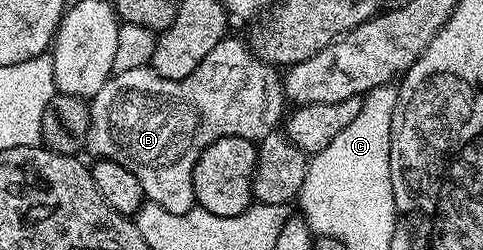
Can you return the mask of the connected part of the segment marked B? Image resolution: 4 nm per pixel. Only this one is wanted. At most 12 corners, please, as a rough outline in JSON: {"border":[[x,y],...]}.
{"border":[[222,39],[183,79],[119,71],[85,150],[196,207],[200,153],[283,122],[284,79]]}

